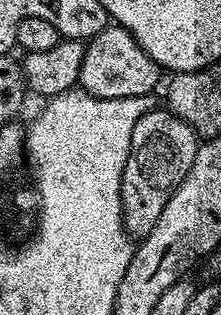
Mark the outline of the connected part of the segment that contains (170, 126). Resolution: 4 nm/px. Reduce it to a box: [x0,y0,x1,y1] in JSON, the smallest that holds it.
[120,108,197,239]

